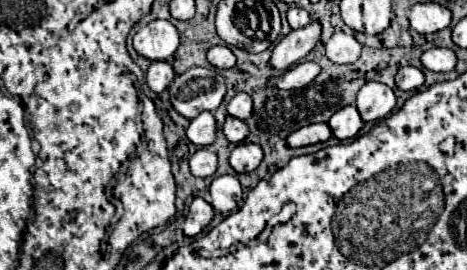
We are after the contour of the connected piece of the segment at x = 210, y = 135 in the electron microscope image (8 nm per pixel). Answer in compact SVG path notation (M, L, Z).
M202 112L196 118L190 120L190 126L186 130L188 140L196 146L208 146L216 140L216 120L212 112Z

